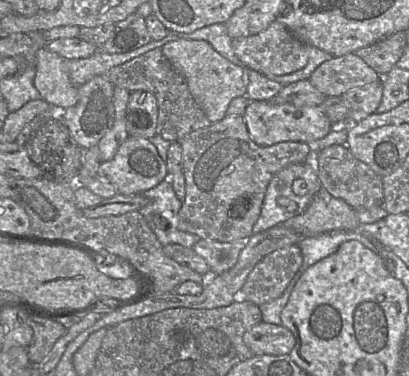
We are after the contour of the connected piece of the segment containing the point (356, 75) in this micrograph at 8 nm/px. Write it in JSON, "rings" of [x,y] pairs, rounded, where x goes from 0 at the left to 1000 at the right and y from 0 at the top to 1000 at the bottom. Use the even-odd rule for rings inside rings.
{"rings":[[[868,141],[819,149],[780,173],[756,205],[795,258],[831,258],[863,234],[932,213],[932,202]]]}

